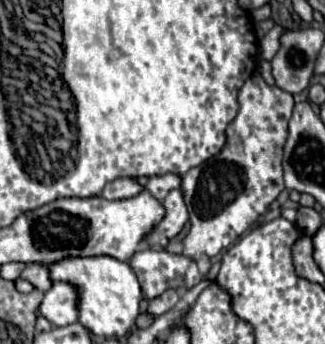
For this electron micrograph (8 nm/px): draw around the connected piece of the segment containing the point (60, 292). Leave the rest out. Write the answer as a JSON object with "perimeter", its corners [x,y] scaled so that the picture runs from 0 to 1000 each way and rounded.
{"perimeter":[[[169,817],[163,834],[138,852],[120,910],[145,922],[169,951],[194,951],[237,933],[243,922],[237,887],[243,887],[237,834],[200,817]]]}

